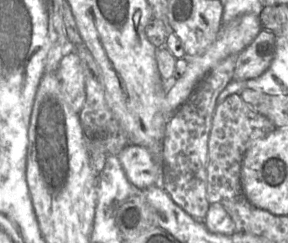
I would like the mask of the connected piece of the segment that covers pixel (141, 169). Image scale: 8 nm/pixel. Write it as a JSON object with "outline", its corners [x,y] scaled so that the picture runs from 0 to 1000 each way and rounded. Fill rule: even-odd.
{"outline":[[[448,593],[410,638],[441,737],[472,774],[563,765],[566,675],[545,671],[503,605]]]}

